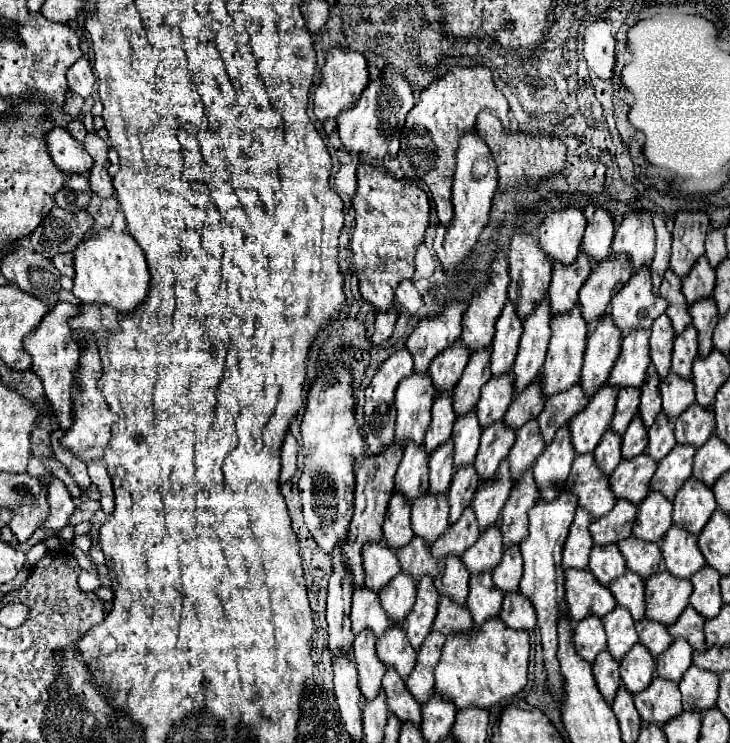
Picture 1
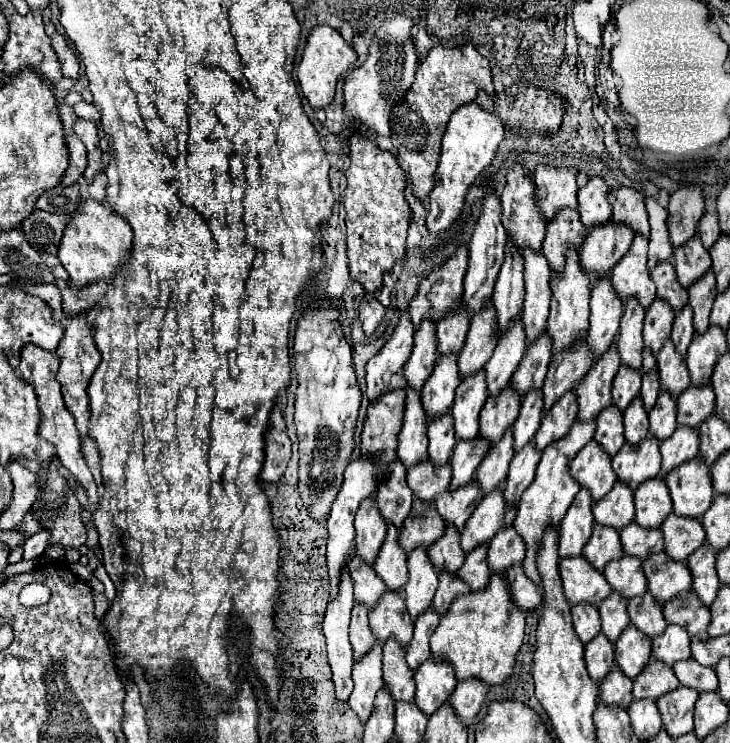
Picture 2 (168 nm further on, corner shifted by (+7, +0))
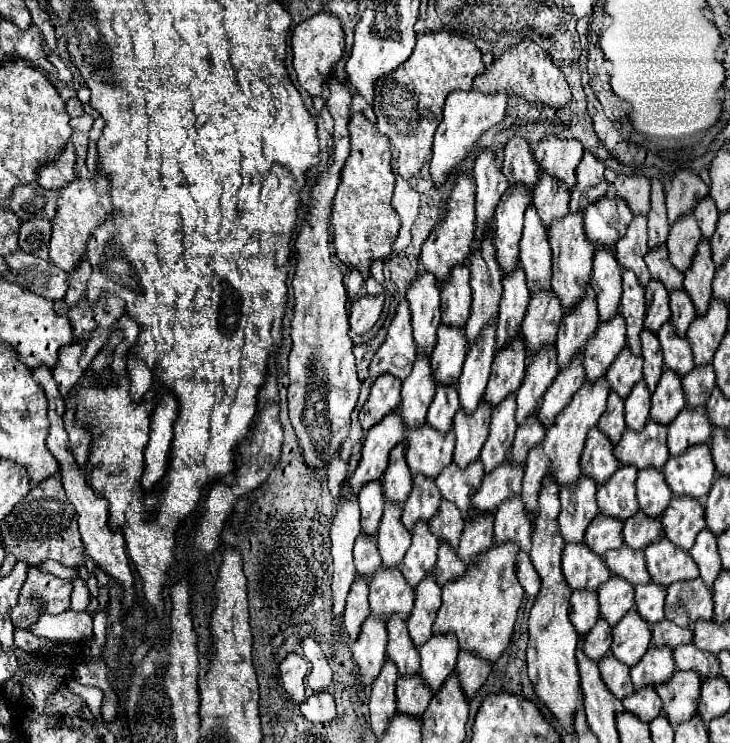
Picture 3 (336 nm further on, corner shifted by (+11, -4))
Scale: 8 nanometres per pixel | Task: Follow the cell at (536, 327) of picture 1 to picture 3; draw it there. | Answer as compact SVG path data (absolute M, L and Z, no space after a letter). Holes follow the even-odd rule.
M529 205L525 211L523 237L519 247L521 247L519 261L525 267L529 289L531 291L549 289L553 251L549 245L549 231L541 223L541 217L533 205Z

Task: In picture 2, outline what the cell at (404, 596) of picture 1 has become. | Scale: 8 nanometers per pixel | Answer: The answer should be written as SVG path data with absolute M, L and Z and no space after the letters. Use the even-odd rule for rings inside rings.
M387 525L387 537L381 547L381 555L377 559L377 565L373 565L375 573L383 579L387 585L387 591L401 591L405 583L409 581L407 577L407 555L397 547L397 535L399 531L395 527Z

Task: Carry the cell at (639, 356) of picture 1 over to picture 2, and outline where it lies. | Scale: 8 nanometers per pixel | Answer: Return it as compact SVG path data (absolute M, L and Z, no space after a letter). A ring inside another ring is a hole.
M635 299L625 303L625 311L621 317L621 327L617 335L617 349L621 357L621 365L639 371L641 367L641 353L643 353L643 317L645 311Z

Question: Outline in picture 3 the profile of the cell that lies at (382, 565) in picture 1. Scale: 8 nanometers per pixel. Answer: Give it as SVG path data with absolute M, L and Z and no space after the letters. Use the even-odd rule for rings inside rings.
M381 479L365 483L359 491L359 505L361 505L361 531L365 535L375 535L381 515L383 515L383 503L385 503L385 493Z

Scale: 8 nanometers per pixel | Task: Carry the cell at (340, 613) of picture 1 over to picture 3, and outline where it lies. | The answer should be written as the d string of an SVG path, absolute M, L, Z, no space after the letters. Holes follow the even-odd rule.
M399 409L391 415L385 415L381 423L377 423L371 431L367 431L365 445L361 451L361 463L357 471L351 475L349 485L341 489L343 497L349 497L351 493L359 493L359 489L373 479L379 479L387 467L389 451L401 443L405 437L405 423L399 415Z

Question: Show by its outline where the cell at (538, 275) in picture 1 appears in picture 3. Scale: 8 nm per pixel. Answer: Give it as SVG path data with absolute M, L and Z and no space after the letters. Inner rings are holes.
M513 135L505 145L503 153L503 173L509 183L525 183L527 187L535 187L539 179L539 163L535 161L527 139L521 135Z

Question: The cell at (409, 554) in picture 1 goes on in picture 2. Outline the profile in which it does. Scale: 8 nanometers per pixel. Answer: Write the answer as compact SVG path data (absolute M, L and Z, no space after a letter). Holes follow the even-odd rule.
M413 503L409 519L405 519L403 529L399 531L399 545L405 553L411 553L417 547L429 549L437 539L441 539L445 523L437 519L435 507L425 507L425 503Z

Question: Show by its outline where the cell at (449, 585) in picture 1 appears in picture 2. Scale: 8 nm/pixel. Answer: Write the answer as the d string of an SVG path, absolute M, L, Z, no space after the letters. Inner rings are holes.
M447 527L445 535L429 549L429 559L437 571L447 571L449 575L455 575L463 561L465 553L459 545L459 533L455 527Z

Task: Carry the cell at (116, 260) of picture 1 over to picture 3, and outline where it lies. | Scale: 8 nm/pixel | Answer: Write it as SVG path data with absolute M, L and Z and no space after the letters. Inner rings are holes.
M93 177L93 179L75 179L69 185L61 187L57 199L57 213L51 221L51 241L49 241L49 255L51 261L61 267L63 271L71 271L77 263L85 257L85 241L93 233L101 221L113 211L109 193L107 193L107 177Z

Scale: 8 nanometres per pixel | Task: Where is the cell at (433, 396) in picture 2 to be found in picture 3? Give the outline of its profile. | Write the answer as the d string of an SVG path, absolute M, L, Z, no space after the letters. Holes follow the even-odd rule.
M441 323L437 329L437 345L431 353L433 377L437 379L437 383L455 385L461 375L465 355L467 355L465 329Z

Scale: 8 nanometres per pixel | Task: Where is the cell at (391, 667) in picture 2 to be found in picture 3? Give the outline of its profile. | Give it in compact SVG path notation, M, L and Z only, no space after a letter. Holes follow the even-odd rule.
M393 615L393 619L387 621L389 631L389 645L387 645L387 657L397 663L399 675L413 675L419 671L419 651L413 645L407 621L401 615Z

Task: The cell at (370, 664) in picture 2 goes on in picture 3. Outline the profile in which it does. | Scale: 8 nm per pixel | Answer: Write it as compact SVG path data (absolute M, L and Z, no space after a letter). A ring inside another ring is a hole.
M369 615L361 627L357 641L351 645L355 665L359 667L363 685L369 687L379 675L385 663L385 647L387 647L387 629L385 621Z

